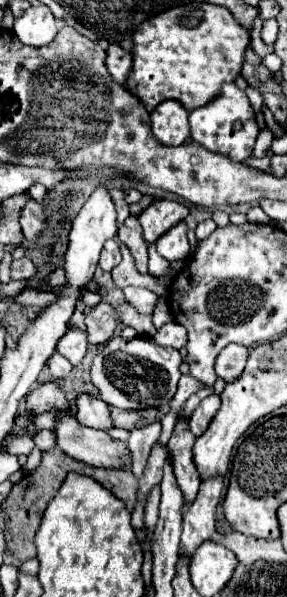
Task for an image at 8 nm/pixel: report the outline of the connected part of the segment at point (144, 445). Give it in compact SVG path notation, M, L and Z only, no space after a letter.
M155 421L143 428L135 428L131 431L127 446L132 452L131 471L135 476L139 478L143 476L146 458L149 457L156 435L160 435L161 429L160 421Z

